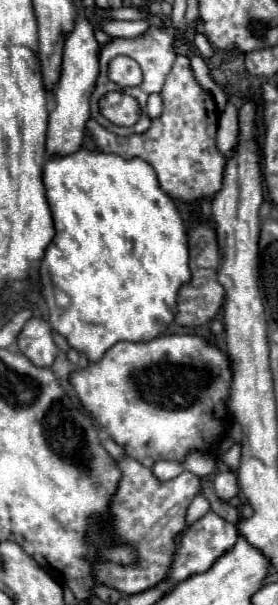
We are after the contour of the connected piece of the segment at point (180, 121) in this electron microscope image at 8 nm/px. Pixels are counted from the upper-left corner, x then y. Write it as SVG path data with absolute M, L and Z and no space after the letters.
M177 57L171 73L161 91L163 97L163 115L151 121L151 127L141 135L119 137L95 123L87 121L87 129L95 141L95 149L101 153L115 153L123 159L141 157L147 161L159 179L161 189L175 201L193 203L193 201L211 201L221 185L227 159L219 153L215 145L215 133L219 123L219 111L211 95L207 95L193 79L187 57Z

